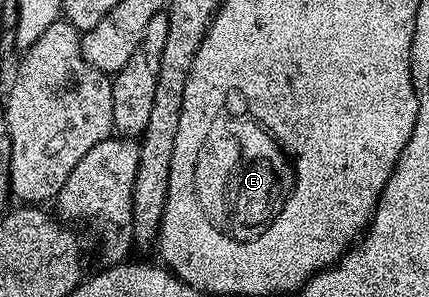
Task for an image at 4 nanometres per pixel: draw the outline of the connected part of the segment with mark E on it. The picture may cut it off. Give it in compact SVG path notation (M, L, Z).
M243 128L243 152L239 152L239 164L231 168L227 192L223 192L223 236L231 232L231 244L259 244L275 228L275 220L283 216L287 204L291 204L295 188L299 188L299 159L296 152L291 152L291 144L285 143L275 128Z

